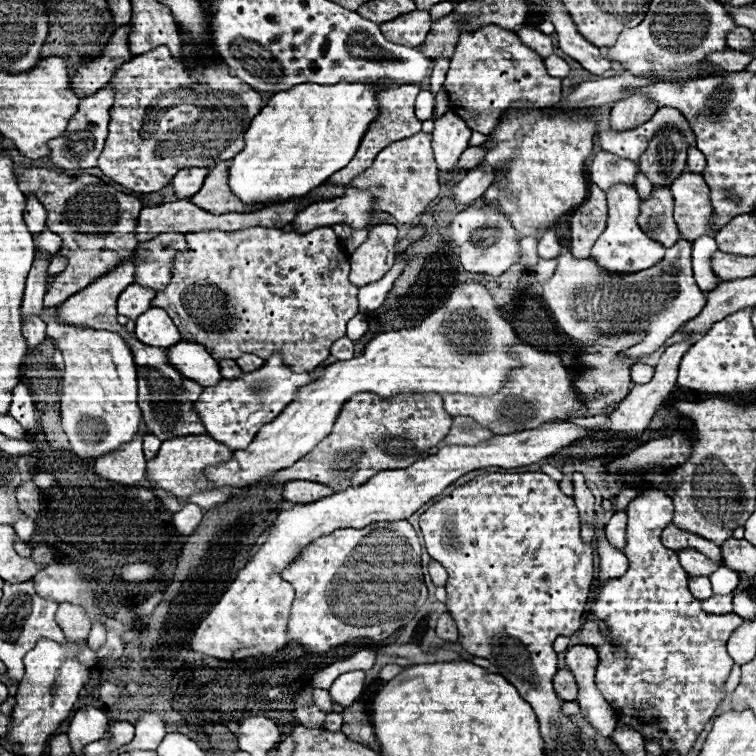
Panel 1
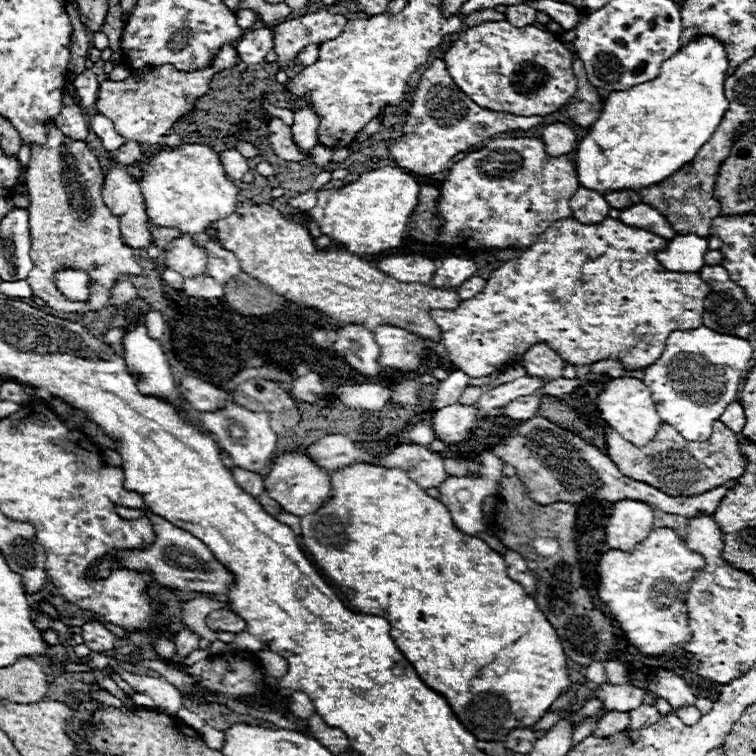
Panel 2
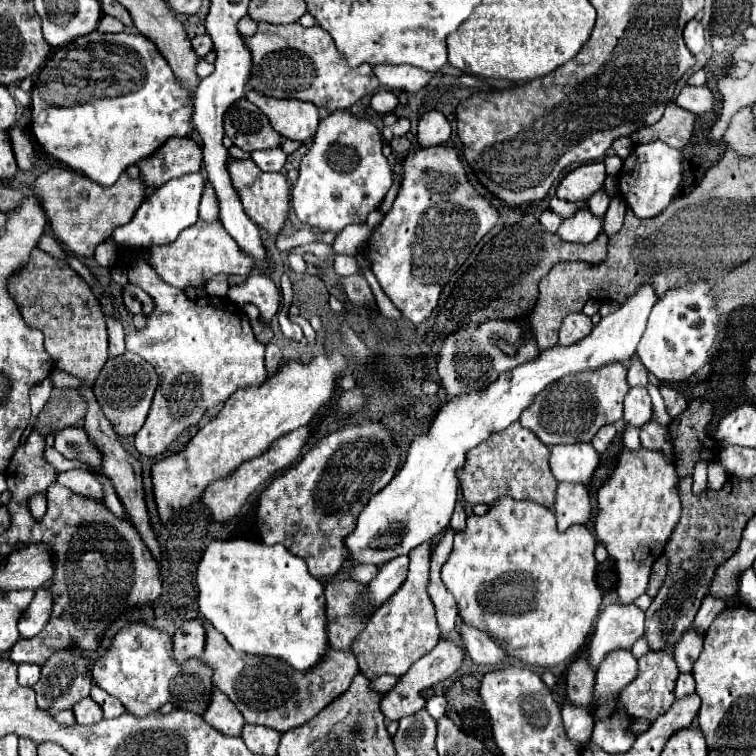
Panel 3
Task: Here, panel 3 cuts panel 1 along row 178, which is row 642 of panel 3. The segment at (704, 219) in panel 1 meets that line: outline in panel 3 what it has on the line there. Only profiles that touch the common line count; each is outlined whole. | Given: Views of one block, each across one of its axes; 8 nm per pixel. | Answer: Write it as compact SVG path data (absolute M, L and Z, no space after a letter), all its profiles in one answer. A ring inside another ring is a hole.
M696 628L684 632L680 642L674 644L674 658L680 672L692 672L692 666L702 652L702 644L704 644L704 636Z

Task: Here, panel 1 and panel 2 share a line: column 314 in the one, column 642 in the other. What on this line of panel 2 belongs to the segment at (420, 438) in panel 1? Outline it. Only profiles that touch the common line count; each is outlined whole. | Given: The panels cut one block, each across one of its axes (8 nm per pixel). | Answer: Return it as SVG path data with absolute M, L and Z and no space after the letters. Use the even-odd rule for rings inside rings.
M662 422L654 440L644 448L636 448L614 430L608 430L606 450L622 474L650 486L658 486L658 490L670 496L704 494L728 480L740 478L746 470L746 458L738 450L738 438L722 422L714 422L712 436L706 442L688 442L678 434L678 430L674 430L674 426Z

